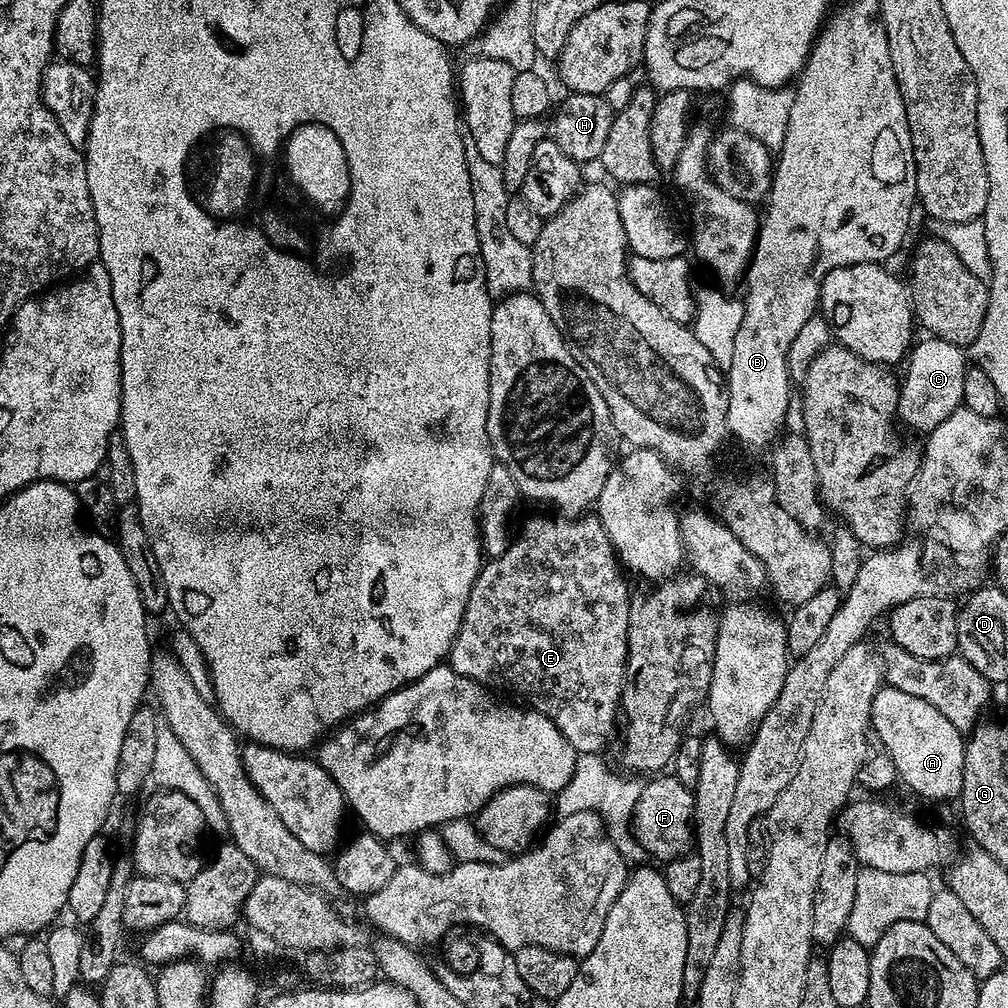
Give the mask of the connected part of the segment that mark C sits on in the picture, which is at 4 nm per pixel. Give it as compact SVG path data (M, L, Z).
M933 336L920 339L912 346L906 360L906 374L902 376L900 395L897 397L897 417L899 421L927 434L941 425L956 410L963 405L965 374L970 361L967 360L961 345L946 342Z

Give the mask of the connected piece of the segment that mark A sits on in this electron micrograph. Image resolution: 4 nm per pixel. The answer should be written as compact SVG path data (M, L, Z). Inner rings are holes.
M881 686L872 703L871 731L890 750L899 783L924 800L955 801L962 790L966 736L921 696Z

